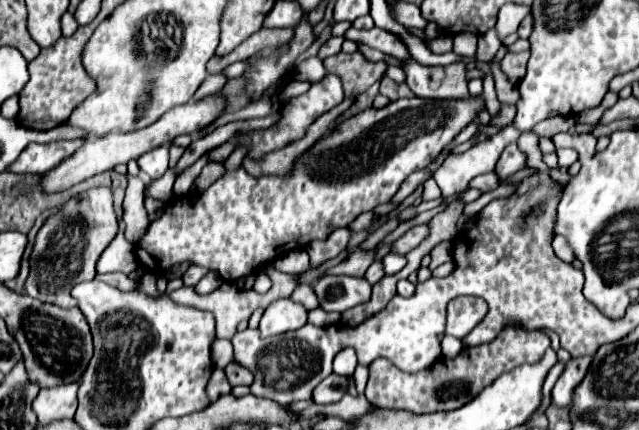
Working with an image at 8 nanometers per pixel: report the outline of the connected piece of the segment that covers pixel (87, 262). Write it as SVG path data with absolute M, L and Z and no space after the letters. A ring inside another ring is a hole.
M92 187L84 195L70 197L52 213L40 227L34 249L30 253L30 273L24 291L44 303L58 307L74 307L76 299L70 295L72 285L92 281L96 275L96 261L118 233L118 219L114 213L114 197L110 187Z

